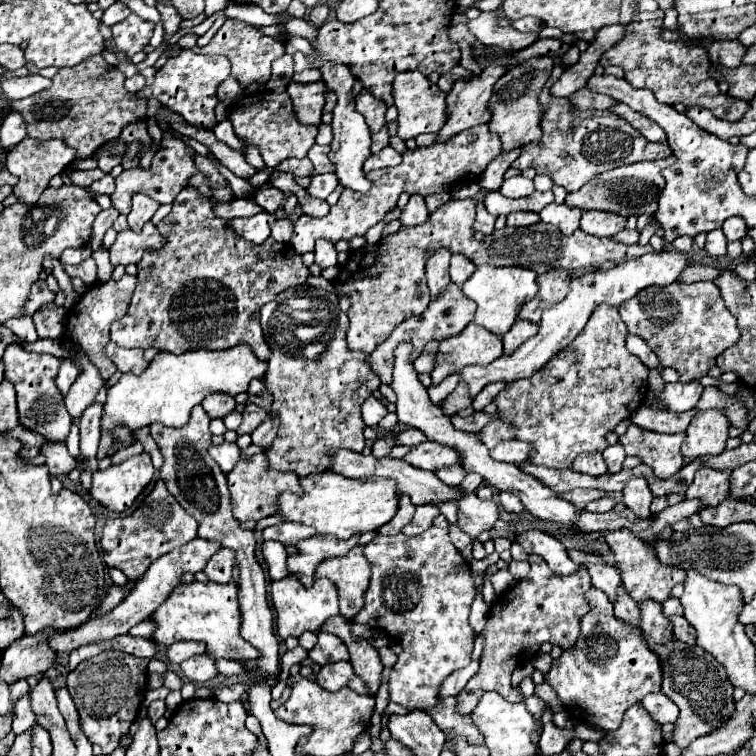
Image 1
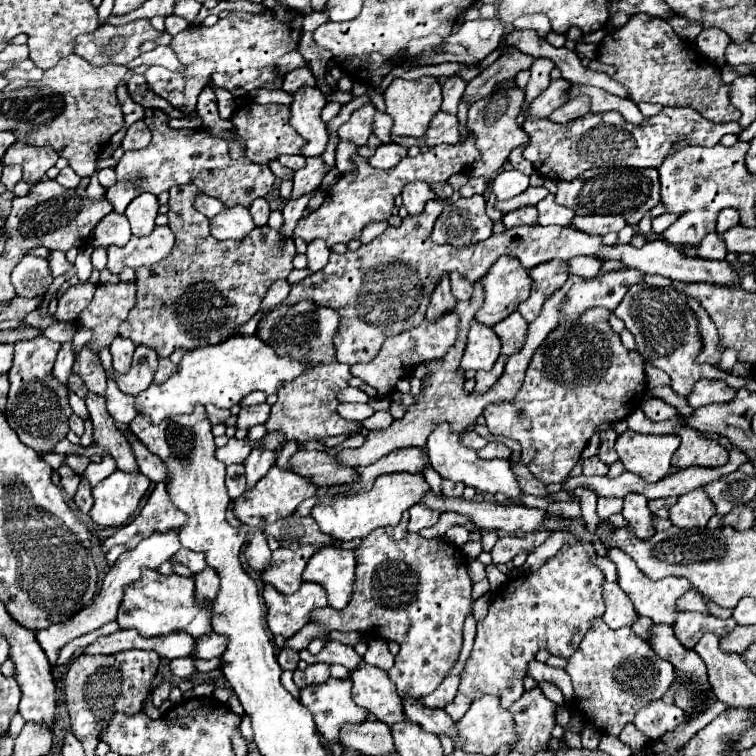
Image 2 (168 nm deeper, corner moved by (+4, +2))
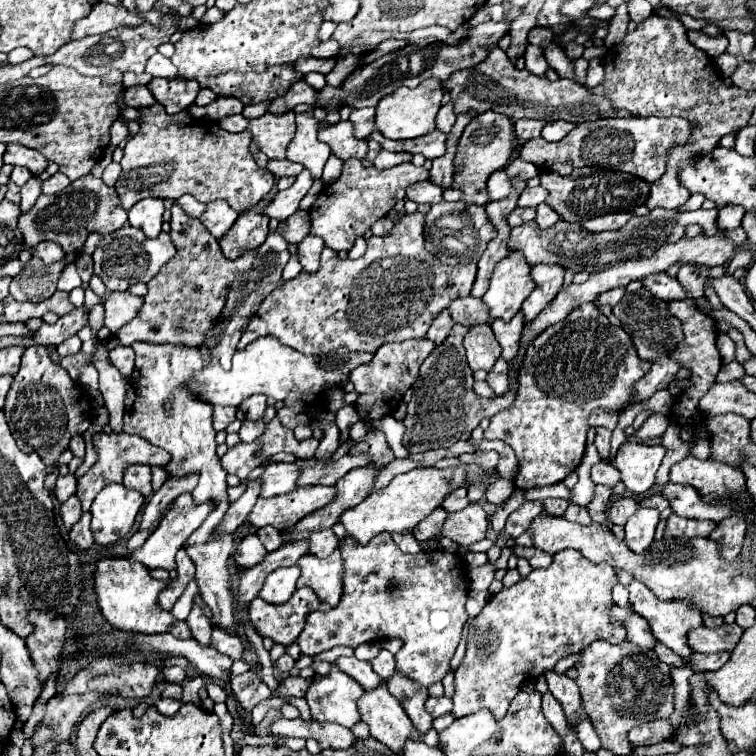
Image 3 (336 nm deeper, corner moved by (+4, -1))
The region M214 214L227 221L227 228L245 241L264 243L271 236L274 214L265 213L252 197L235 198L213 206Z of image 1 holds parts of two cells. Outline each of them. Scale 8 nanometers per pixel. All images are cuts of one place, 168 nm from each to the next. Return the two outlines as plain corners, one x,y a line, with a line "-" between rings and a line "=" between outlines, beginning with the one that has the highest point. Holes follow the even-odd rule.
252,197
235,198
229,203
219,203
213,206
214,214
219,218
228,221
236,218
248,218
263,212
=
261,212
248,218
236,218
227,222
227,228
245,241
264,243
271,236
271,225
276,221
274,214

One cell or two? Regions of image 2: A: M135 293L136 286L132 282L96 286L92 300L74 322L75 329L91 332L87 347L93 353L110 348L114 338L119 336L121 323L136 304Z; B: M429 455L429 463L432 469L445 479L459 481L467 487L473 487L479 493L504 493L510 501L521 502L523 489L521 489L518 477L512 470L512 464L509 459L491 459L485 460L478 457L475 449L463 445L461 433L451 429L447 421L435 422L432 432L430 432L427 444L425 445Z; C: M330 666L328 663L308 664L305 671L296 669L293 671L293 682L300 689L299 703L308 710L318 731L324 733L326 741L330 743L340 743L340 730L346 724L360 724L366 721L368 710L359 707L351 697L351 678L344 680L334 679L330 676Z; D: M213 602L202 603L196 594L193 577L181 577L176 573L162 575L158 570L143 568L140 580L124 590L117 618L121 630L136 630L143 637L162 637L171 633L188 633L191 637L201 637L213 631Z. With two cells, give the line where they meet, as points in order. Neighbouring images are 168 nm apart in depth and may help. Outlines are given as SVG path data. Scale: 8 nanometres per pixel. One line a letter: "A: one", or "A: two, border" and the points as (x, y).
A: one
B: one
C: two, border (331, 678), (326, 682), (308, 684), (300, 689)
D: one

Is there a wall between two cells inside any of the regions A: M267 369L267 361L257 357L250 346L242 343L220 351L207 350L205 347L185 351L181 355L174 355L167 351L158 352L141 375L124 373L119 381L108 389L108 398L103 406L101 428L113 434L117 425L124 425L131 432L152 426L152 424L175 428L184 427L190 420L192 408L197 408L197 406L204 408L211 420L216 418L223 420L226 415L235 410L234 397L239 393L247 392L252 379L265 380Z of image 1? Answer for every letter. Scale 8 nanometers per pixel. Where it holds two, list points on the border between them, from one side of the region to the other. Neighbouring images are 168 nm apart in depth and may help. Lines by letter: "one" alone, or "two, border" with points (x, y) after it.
A: two, border (233, 397), (224, 392), (211, 392), (200, 403), (201, 405)

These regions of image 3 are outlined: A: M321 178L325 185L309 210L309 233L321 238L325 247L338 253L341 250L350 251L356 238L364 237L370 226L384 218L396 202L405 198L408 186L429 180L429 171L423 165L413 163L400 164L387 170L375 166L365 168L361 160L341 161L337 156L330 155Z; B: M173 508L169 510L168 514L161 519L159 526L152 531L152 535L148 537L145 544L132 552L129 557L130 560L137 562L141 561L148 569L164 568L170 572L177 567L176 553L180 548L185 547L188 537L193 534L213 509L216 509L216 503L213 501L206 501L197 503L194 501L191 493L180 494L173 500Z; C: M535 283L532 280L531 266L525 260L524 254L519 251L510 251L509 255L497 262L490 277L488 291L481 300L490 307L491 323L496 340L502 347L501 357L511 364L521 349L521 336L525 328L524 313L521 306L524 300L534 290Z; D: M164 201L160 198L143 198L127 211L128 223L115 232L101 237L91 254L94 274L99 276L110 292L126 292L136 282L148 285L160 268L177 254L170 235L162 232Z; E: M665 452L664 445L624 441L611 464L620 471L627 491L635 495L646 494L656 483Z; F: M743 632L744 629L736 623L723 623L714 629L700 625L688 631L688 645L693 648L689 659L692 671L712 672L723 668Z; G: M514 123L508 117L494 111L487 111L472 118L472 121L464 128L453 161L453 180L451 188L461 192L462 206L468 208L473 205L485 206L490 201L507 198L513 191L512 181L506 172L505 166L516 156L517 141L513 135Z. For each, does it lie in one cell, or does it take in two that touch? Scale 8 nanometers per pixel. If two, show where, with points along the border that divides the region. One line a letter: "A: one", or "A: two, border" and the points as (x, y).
A: two, border (343, 161), (340, 175), (333, 182), (325, 185)
B: one
C: two, border (520, 311), (518, 310), (507, 320), (498, 317), (491, 321)
D: two, border (128, 223), (138, 227), (150, 238), (156, 237), (161, 231)
E: one
F: two, border (693, 653), (712, 653), (717, 651), (729, 653)
G: two, border (503, 169), (494, 171), (487, 178), (486, 189), (491, 200)

